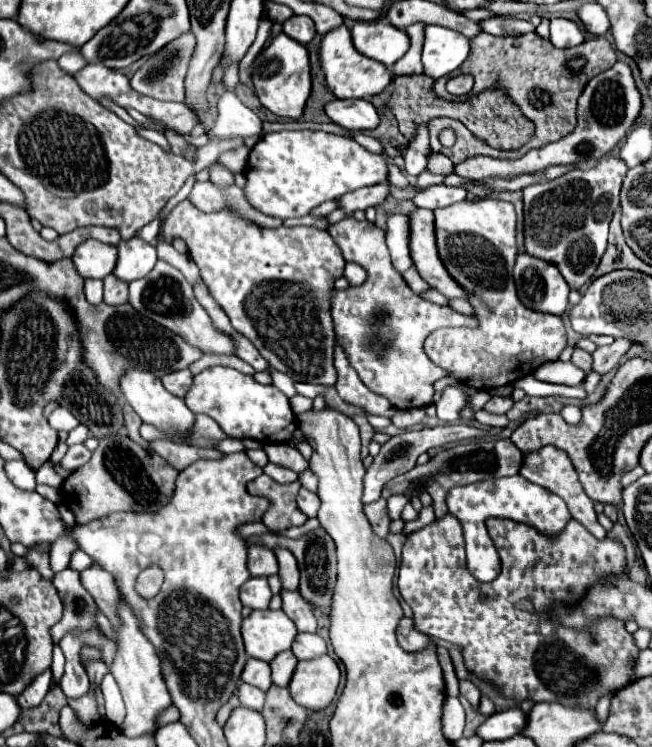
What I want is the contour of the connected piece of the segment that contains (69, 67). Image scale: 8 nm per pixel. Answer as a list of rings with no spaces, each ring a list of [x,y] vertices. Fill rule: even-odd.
[[[70,50],[70,52],[66,52],[66,54],[58,60],[58,64],[60,64],[60,68],[66,70],[68,74],[76,74],[76,72],[80,72],[82,66],[86,66],[88,62],[86,62],[86,58],[82,58],[80,50]]]

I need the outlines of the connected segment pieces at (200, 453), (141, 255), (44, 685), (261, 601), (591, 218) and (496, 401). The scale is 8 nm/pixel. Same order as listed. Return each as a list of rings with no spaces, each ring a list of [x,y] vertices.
[[[150,440],[148,442],[154,452],[158,452],[166,462],[170,462],[176,470],[184,470],[184,466],[192,464],[198,458],[220,458],[222,454],[218,450],[208,448],[194,448],[194,446],[180,446],[166,440]]]
[[[138,238],[122,240],[118,244],[118,262],[114,268],[114,276],[122,282],[134,282],[144,278],[156,264],[156,248]]]
[[[48,669],[40,676],[36,676],[36,682],[30,682],[30,686],[18,696],[18,704],[22,710],[36,708],[44,700],[44,696],[48,692],[48,680],[50,680],[50,676],[46,676],[46,674],[51,673],[51,669]]]
[[[250,578],[248,584],[244,584],[240,590],[240,600],[244,606],[254,610],[266,610],[272,600],[272,590],[266,578]]]
[[[604,156],[592,170],[570,170],[540,186],[526,186],[524,192],[524,248],[526,254],[554,264],[570,290],[580,290],[592,280],[606,250],[608,224],[618,208],[618,194],[626,176],[624,162]]]
[[[492,396],[492,398],[486,402],[484,410],[492,412],[492,414],[506,414],[512,406],[514,406],[514,400],[512,400],[510,396]]]

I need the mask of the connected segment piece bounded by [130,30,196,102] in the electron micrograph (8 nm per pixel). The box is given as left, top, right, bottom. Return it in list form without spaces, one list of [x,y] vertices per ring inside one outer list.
[[[188,30],[182,36],[178,36],[176,40],[172,40],[170,44],[166,44],[162,50],[158,50],[156,54],[148,56],[148,60],[144,62],[142,68],[136,70],[136,74],[132,76],[130,84],[136,92],[156,98],[156,100],[170,100],[170,102],[184,102],[184,76],[188,72],[188,64],[194,56],[196,50],[196,38],[194,34]]]

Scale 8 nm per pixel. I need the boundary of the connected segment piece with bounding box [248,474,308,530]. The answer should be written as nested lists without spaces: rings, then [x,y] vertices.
[[[262,474],[248,484],[248,492],[254,496],[266,496],[272,506],[268,514],[264,514],[264,524],[272,530],[284,530],[290,526],[302,526],[308,518],[296,504],[296,494],[300,490],[300,482],[276,484],[270,476]]]

